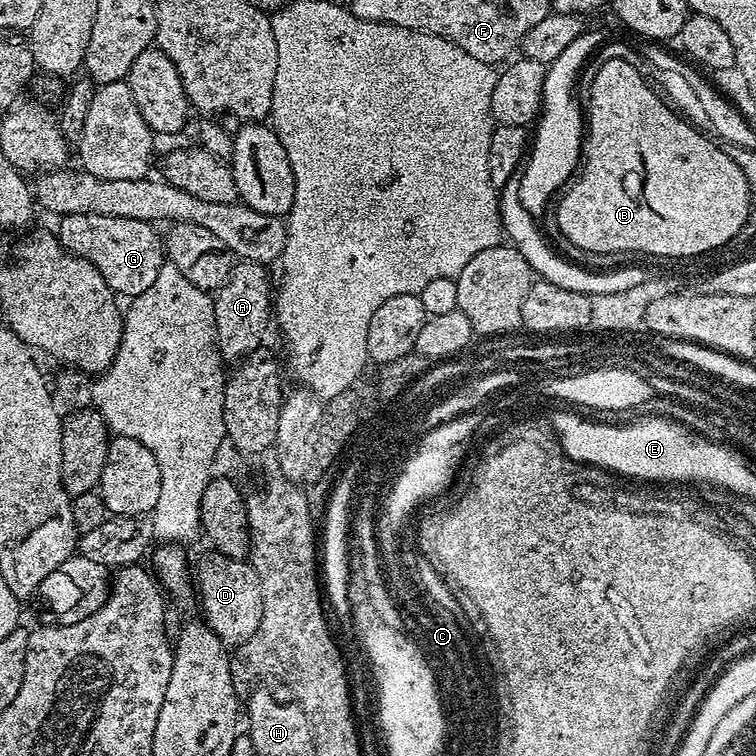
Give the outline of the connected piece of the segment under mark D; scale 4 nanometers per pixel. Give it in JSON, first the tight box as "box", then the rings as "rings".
{"box":[194,551,262,646],"rings":[[[213,551],[212,556],[204,556],[194,564],[194,592],[200,595],[200,608],[204,611],[203,623],[218,634],[226,646],[246,642],[258,622],[262,622],[262,582],[248,560],[226,558],[221,552]]]}

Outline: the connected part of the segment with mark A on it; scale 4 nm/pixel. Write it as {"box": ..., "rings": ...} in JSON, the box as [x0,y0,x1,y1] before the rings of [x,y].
{"box":[214,260,274,362],"rings":[[[245,260],[233,267],[230,278],[218,289],[214,296],[214,322],[216,337],[220,343],[220,355],[225,361],[239,362],[253,354],[259,353],[260,339],[268,328],[268,319],[274,316],[274,280],[268,277],[269,270],[263,263]]]}

